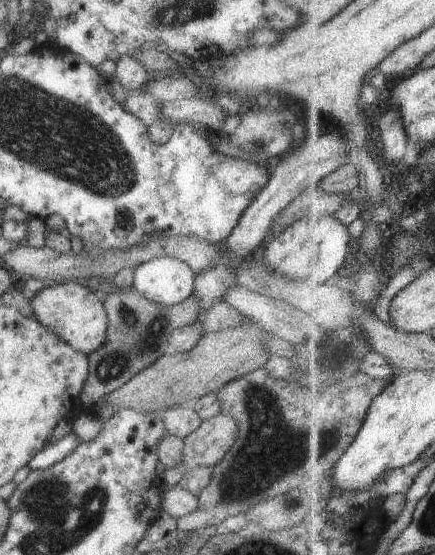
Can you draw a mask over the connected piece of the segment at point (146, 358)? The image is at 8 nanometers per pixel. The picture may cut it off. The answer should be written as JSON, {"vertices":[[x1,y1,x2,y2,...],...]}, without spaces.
{"vertices":[[132,288,116,294,106,293,103,308,107,315,104,343,87,355,89,374,81,389,84,406,96,406,102,396,117,390,140,370,166,354,168,336,180,326,196,324,201,312,199,301,191,295,174,305,160,305,137,294]]}

